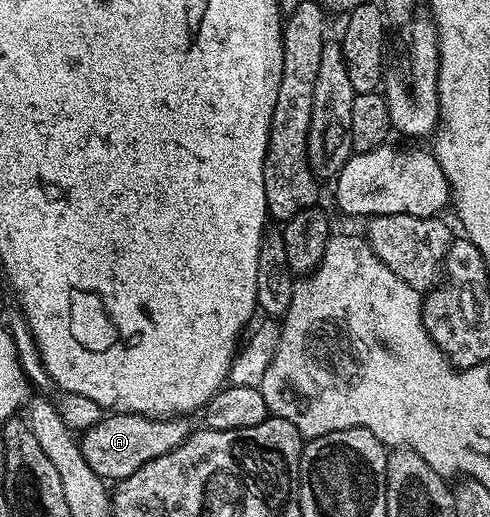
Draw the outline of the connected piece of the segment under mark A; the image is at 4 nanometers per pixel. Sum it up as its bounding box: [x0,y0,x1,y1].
[81,413,188,483]

